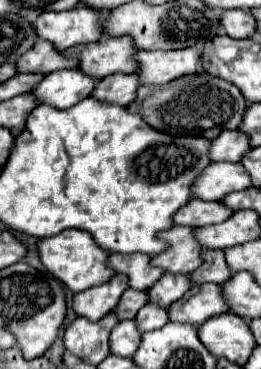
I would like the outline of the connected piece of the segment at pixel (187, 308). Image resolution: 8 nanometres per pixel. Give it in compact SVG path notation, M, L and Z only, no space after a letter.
M204 283L204 285L190 287L182 299L174 301L168 307L168 319L178 323L202 325L210 317L222 315L226 311L228 311L228 305L220 295L220 285Z

